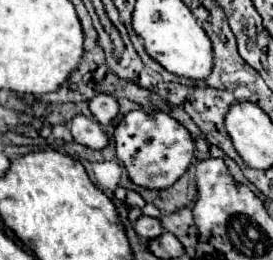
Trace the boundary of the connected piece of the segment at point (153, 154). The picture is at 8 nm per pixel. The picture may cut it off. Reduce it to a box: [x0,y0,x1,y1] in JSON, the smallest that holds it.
[113,111,195,189]

